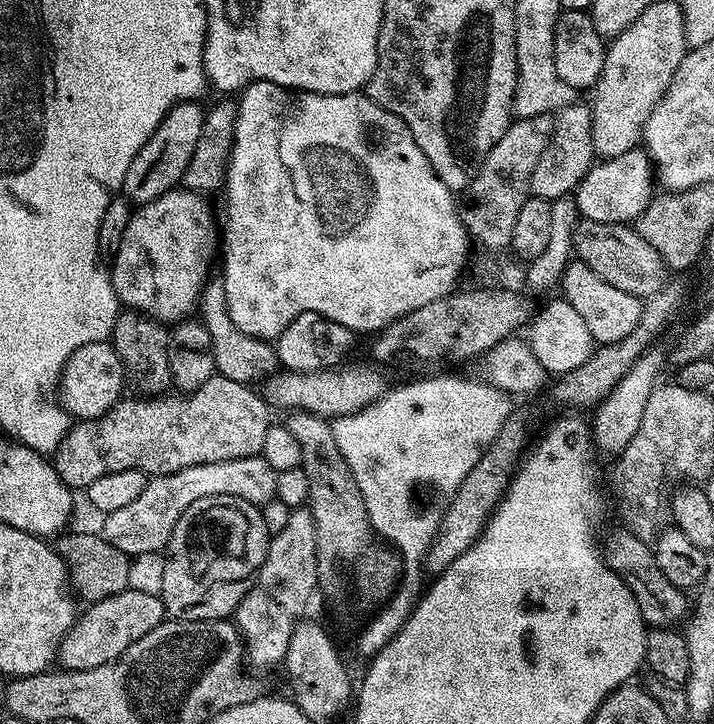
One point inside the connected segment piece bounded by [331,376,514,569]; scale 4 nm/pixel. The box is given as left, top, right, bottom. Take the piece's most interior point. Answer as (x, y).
(434, 431)

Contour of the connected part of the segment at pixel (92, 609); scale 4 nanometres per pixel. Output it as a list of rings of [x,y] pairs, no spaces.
[[[127,587],[124,592],[89,603],[88,609],[77,615],[76,621],[68,627],[67,634],[58,645],[58,664],[61,669],[77,672],[94,670],[106,662],[116,660],[142,634],[150,634],[154,626],[163,624],[166,619],[164,601],[159,595],[146,594],[140,590]]]

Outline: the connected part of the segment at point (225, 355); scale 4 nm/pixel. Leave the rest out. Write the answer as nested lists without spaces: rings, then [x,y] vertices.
[[[212,278],[204,285],[204,293],[200,296],[198,312],[211,336],[212,353],[215,356],[215,366],[219,375],[230,378],[231,381],[250,384],[256,382],[252,380],[265,379],[275,371],[278,361],[273,345],[265,340],[254,339],[250,335],[242,334],[234,326],[234,322],[231,322],[226,306],[226,290],[223,279]]]

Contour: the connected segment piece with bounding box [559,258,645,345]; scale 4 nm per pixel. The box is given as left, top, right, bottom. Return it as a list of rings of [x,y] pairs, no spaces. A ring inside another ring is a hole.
[[[578,258],[573,259],[564,269],[559,287],[564,288],[563,299],[569,300],[574,310],[578,310],[597,345],[622,342],[622,338],[627,338],[634,326],[638,326],[644,313],[645,301],[641,297],[626,294],[626,290],[618,290],[618,286],[610,286],[610,282],[598,278],[598,274],[594,274],[594,270],[590,270],[590,266],[586,266]]]

